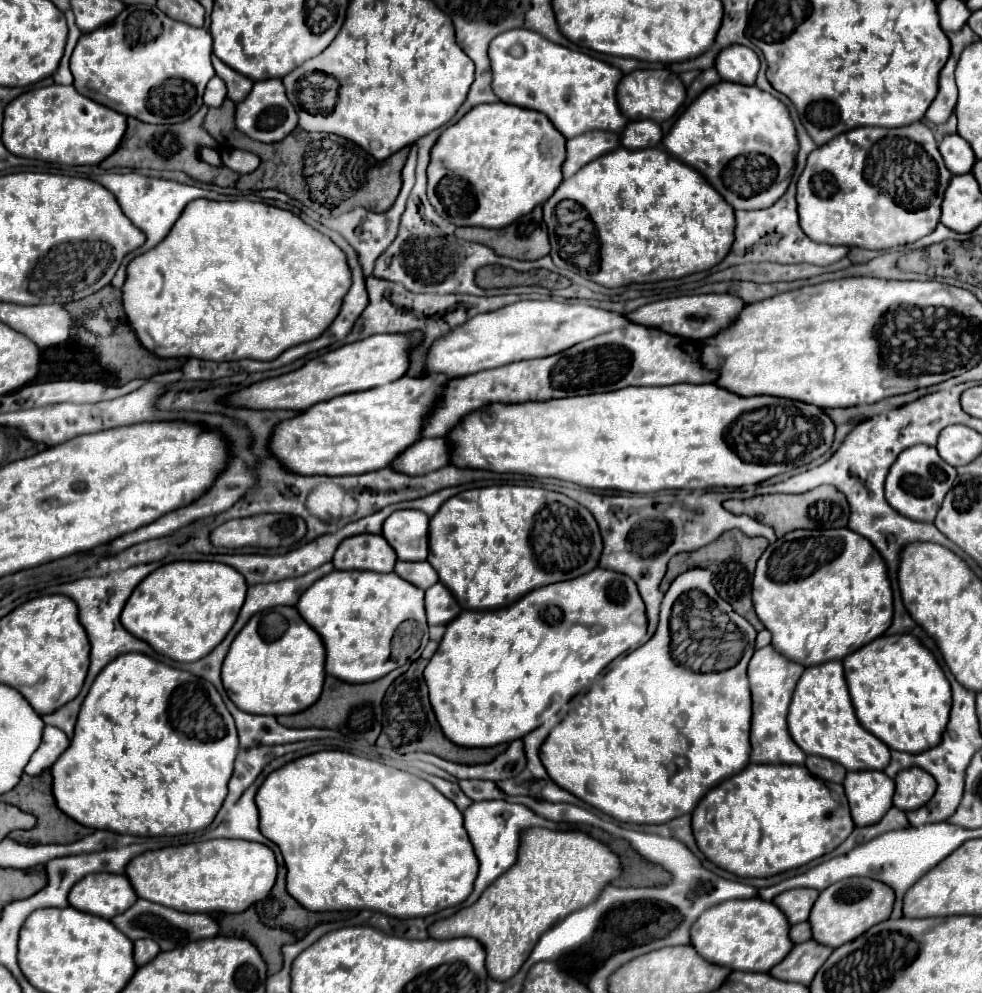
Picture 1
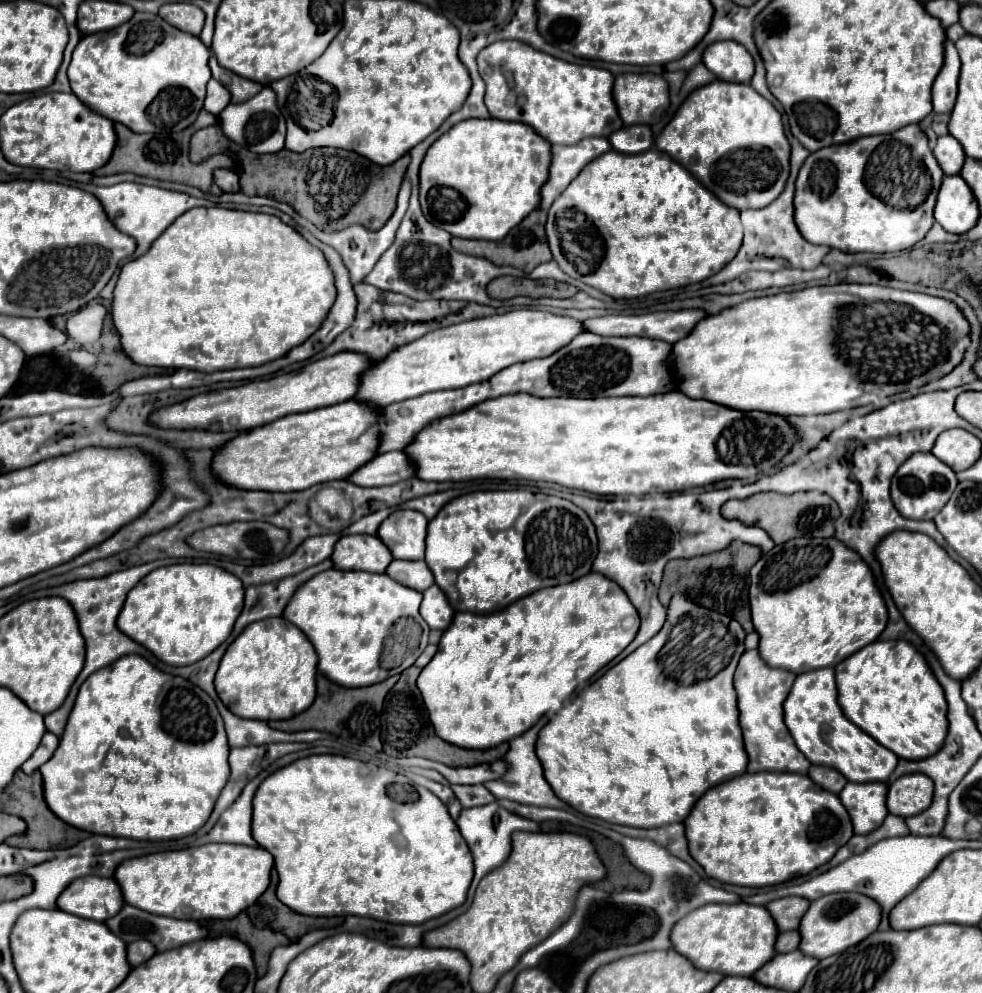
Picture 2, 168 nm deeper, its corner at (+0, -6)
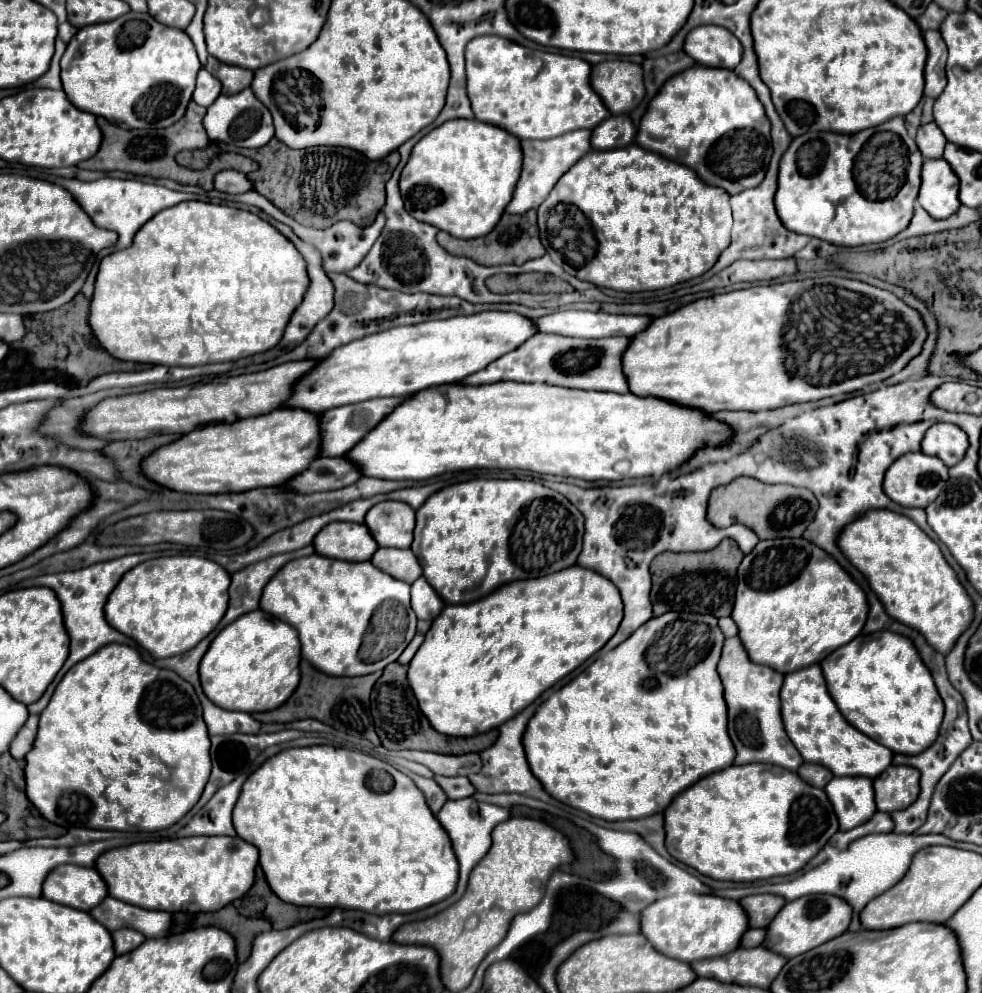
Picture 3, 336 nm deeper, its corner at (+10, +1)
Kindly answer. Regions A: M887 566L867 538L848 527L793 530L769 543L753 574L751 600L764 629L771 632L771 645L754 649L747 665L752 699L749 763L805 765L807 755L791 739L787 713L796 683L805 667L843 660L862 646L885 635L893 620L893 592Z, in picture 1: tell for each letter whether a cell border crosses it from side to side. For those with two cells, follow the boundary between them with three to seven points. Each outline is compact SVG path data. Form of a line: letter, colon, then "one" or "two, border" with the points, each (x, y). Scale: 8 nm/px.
A: two, border (770, 645), (779, 653), (805, 666)

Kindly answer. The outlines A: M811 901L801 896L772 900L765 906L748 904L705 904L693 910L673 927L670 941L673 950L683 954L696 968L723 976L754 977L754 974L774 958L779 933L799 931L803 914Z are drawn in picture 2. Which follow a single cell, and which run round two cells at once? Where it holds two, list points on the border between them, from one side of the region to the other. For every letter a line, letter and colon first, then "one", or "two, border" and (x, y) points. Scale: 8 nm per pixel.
A: two, border (765, 906), (772, 919), (779, 932)

